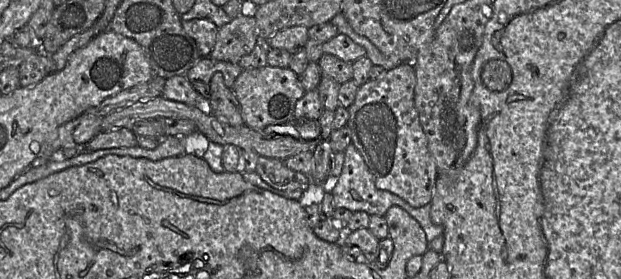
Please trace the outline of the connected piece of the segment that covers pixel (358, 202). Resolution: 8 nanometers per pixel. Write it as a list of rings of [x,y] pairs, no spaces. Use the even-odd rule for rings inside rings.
[[[350,143],[344,151],[345,160],[342,172],[337,180],[332,180],[329,184],[330,193],[333,196],[333,205],[336,208],[345,208],[351,212],[364,211],[371,215],[385,216],[387,210],[396,205],[404,209],[411,217],[416,219],[420,226],[423,228],[427,242],[428,249],[431,248],[431,242],[443,233],[443,227],[434,224],[430,218],[431,203],[420,207],[414,208],[404,201],[399,196],[387,191],[380,190],[375,185],[375,179],[368,166],[366,165],[363,157],[355,148],[355,146]]]

